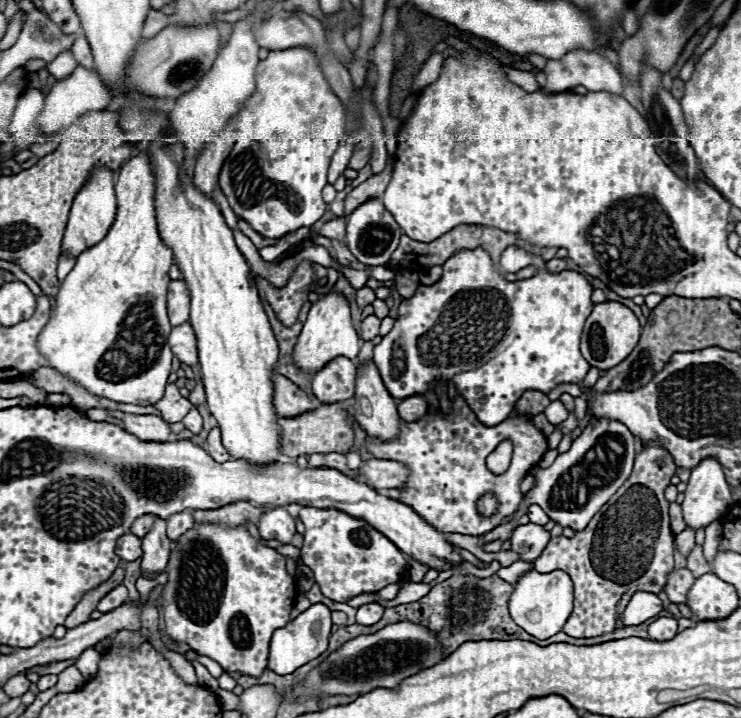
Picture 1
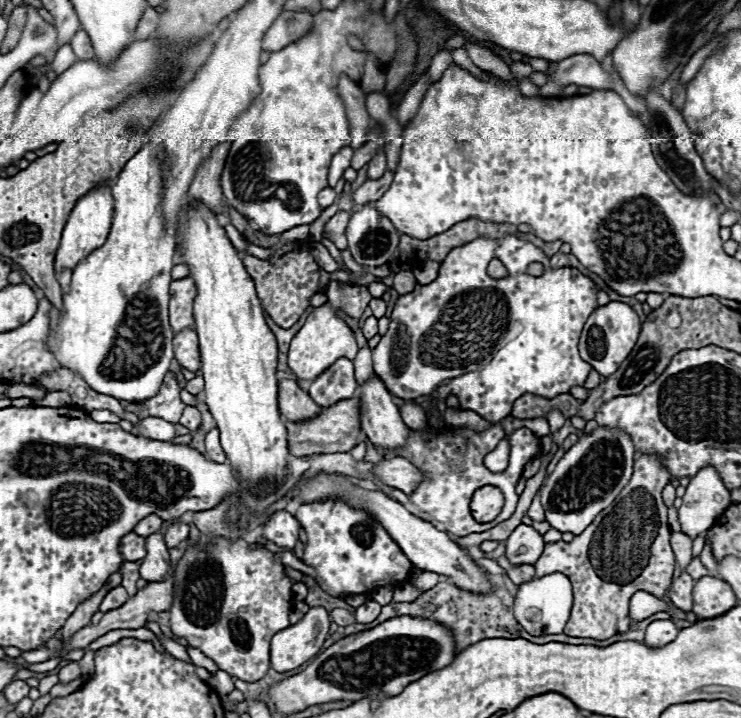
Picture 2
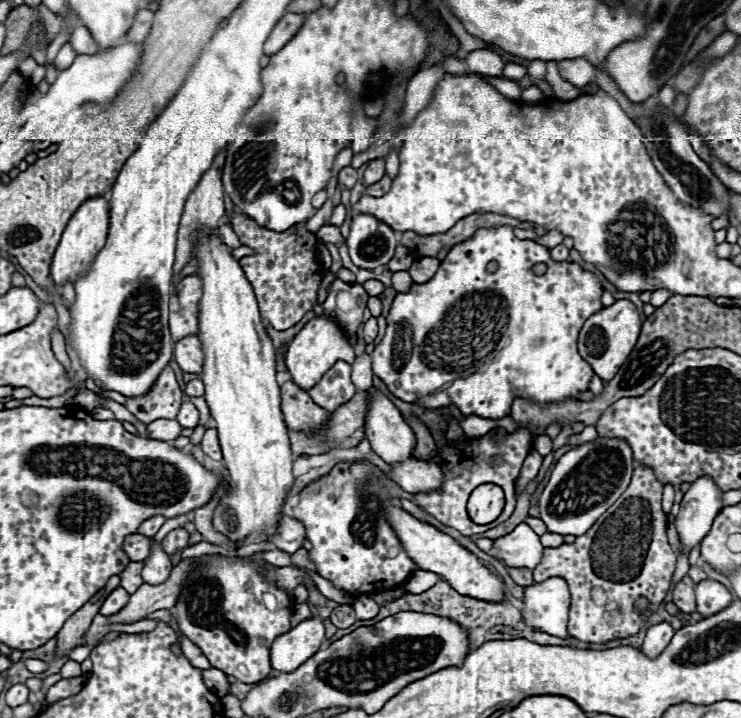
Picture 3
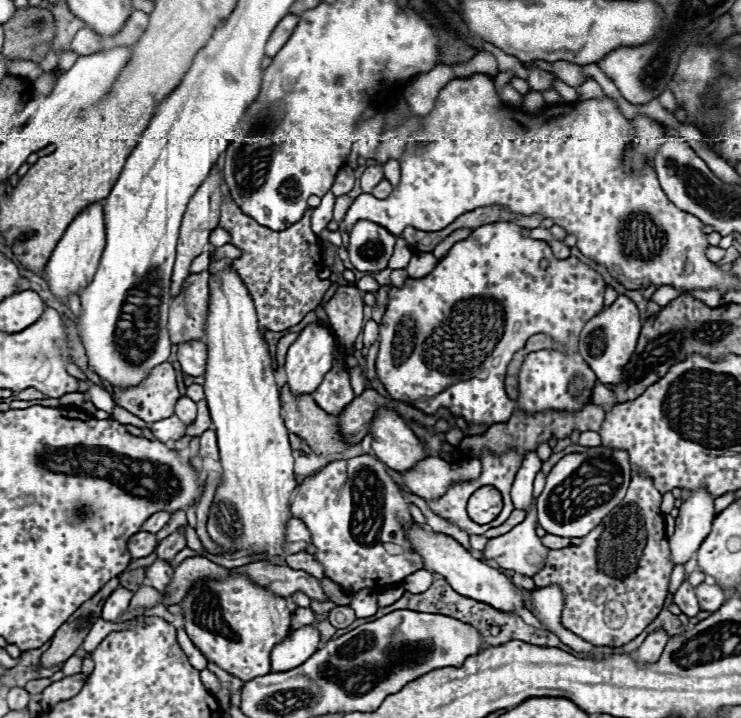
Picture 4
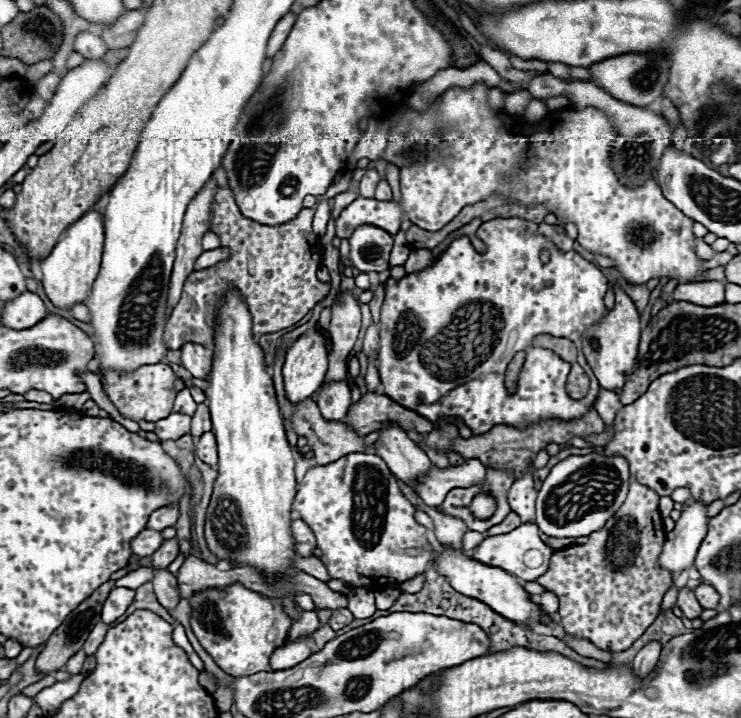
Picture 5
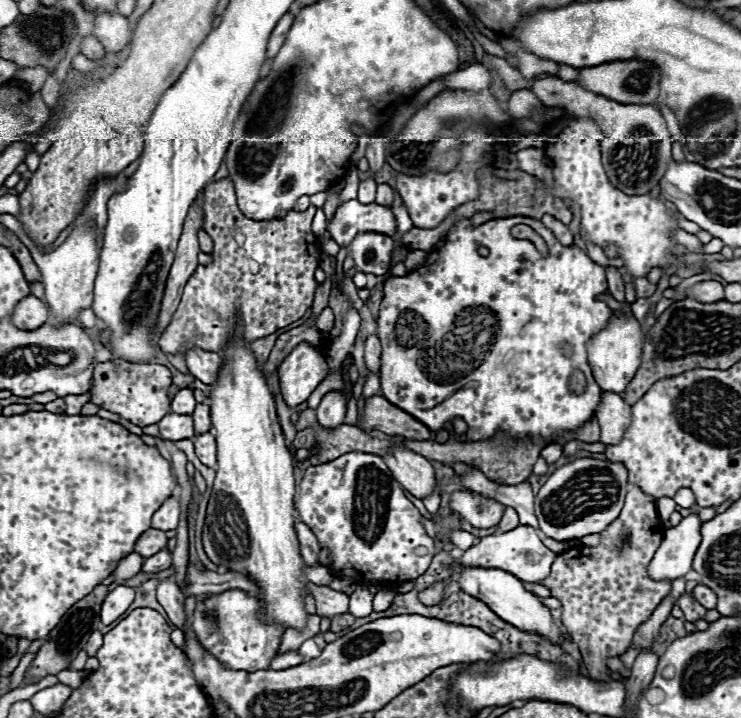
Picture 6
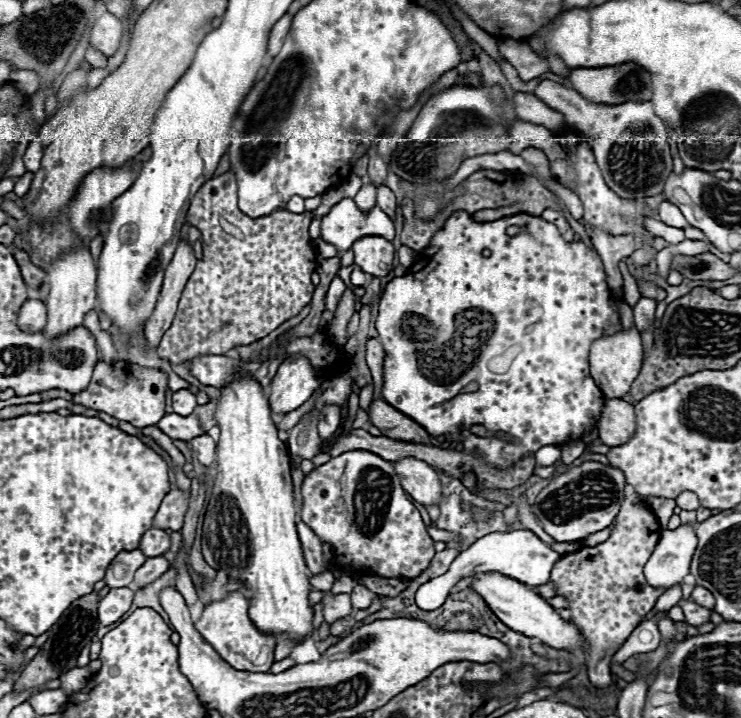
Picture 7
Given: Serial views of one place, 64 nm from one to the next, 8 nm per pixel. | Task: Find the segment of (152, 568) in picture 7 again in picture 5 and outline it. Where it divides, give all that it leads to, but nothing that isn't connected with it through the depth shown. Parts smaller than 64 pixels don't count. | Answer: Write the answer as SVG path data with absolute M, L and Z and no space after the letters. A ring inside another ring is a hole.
M178 538L164 540L164 544L152 554L154 568L168 568L168 564L178 556Z

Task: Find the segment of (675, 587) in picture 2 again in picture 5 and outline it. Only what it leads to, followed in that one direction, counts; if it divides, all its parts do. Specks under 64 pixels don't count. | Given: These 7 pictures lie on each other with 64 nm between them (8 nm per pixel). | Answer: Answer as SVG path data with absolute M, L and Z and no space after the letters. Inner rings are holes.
M684 586L680 592L678 592L678 602L676 602L676 606L684 612L684 616L686 618L698 618L700 614L702 614L702 606L698 604L698 600L696 600L696 596L694 596L694 592L688 588L688 586Z

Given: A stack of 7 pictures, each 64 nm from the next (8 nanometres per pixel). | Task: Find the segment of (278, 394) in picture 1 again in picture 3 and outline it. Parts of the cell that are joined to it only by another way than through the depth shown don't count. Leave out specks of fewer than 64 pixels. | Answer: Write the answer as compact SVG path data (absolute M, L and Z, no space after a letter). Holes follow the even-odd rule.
M292 380L282 384L282 414L292 430L318 430L328 418L328 412L314 404L308 392L296 388Z

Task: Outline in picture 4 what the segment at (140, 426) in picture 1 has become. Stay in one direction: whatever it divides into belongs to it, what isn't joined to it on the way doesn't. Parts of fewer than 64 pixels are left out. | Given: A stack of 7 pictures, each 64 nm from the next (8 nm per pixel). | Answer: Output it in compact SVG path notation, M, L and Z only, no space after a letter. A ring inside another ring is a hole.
M170 416L170 418L164 418L164 420L158 420L150 426L152 434L156 440L160 442L168 442L168 440L178 440L186 434L186 424L182 424L178 420L178 416Z

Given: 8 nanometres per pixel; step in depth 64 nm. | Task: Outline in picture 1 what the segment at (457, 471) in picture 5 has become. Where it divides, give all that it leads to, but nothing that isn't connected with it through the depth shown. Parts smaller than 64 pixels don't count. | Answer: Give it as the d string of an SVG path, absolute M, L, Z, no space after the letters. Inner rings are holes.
M372 458L362 464L360 476L366 478L366 482L380 490L380 488L402 488L408 478L408 468L394 460L380 460Z

